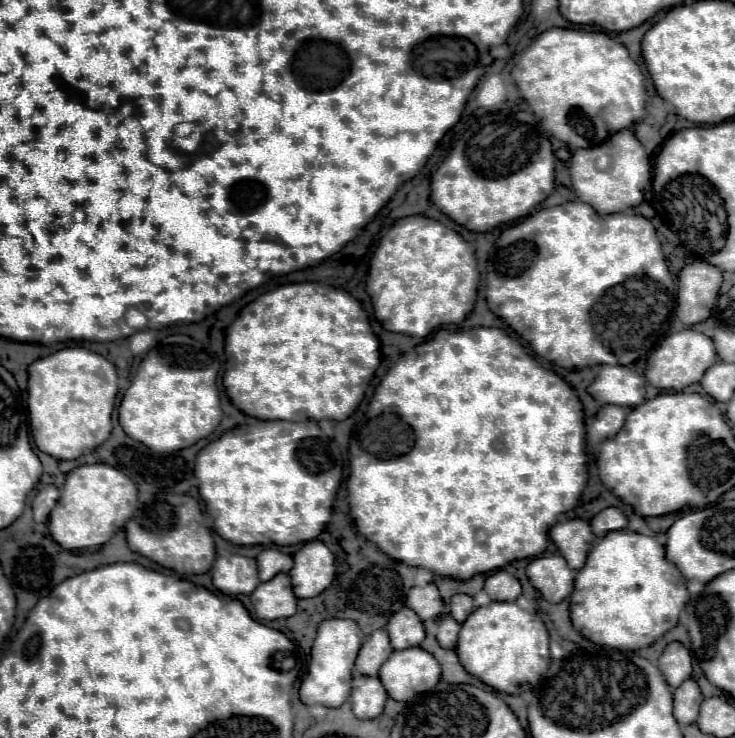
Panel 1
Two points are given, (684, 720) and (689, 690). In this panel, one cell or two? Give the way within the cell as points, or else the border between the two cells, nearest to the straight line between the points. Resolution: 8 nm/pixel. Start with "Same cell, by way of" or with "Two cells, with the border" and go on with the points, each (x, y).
Same cell, by way of (689, 705)

